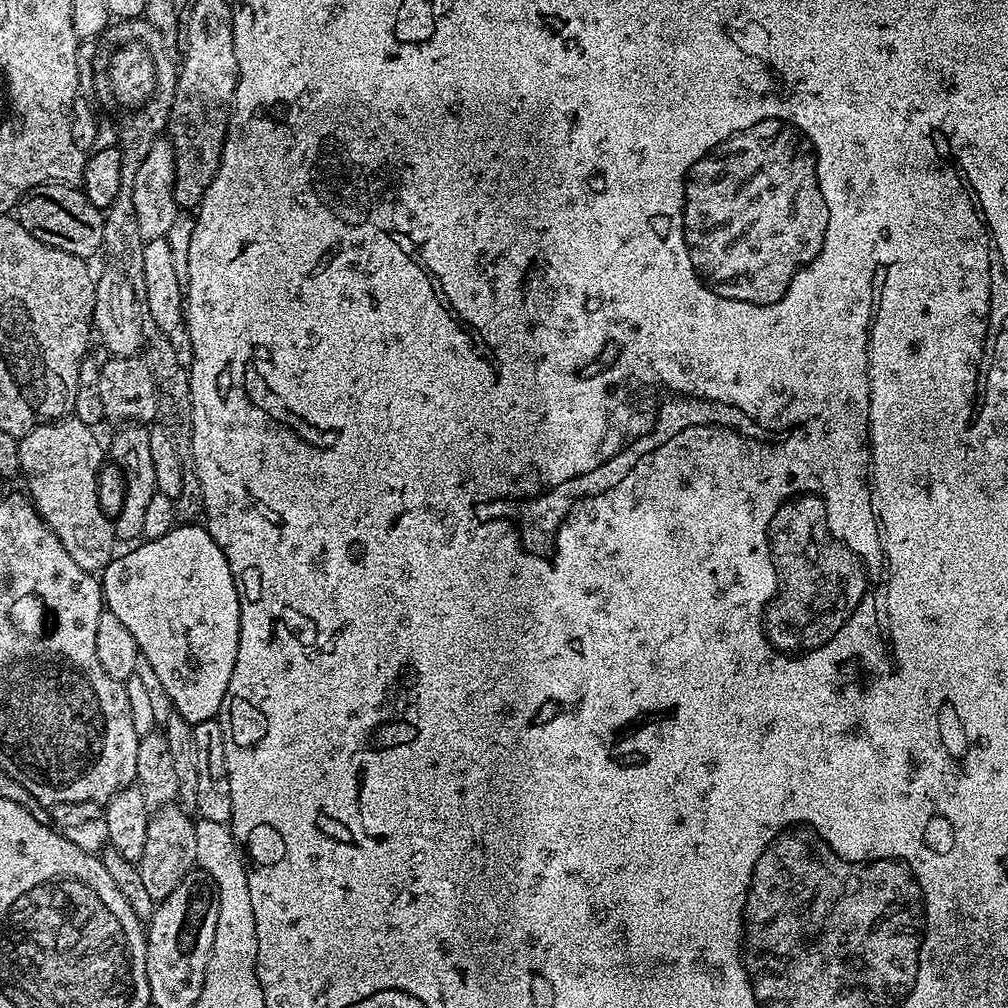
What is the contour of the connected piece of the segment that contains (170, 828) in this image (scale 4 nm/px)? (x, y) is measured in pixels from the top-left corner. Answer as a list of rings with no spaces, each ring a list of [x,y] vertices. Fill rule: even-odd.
[[[175,803],[151,813],[146,830],[146,846],[142,849],[138,867],[142,874],[142,883],[152,900],[159,902],[174,894],[174,888],[182,882],[182,878],[186,878],[186,874],[197,867],[198,841],[194,838],[195,829],[193,817]]]

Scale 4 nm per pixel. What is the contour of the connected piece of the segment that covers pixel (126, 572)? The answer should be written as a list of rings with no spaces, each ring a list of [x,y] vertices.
[[[200,522],[177,523],[166,534],[162,534],[162,538],[144,540],[132,547],[136,546],[137,548],[130,549],[121,560],[120,557],[113,558],[102,570],[102,587],[107,611],[112,612],[114,618],[118,618],[118,622],[122,622],[126,630],[130,630],[130,634],[134,634],[134,642],[140,648],[141,657],[147,660],[158,674],[158,679],[162,682],[166,694],[169,695],[174,711],[192,725],[215,720],[221,715],[224,707],[226,686],[230,686],[230,674],[234,674],[234,662],[238,662],[238,642],[240,641],[240,599],[238,590],[234,586],[234,574],[230,574],[230,562],[226,562],[226,554],[222,554],[218,542],[214,542],[207,527]]]

